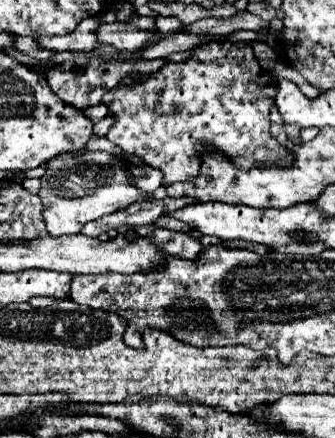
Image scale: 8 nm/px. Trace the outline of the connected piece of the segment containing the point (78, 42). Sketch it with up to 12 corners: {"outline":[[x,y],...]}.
{"outline":[[82,19],[70,35],[40,39],[40,49],[92,51],[98,19]]}

